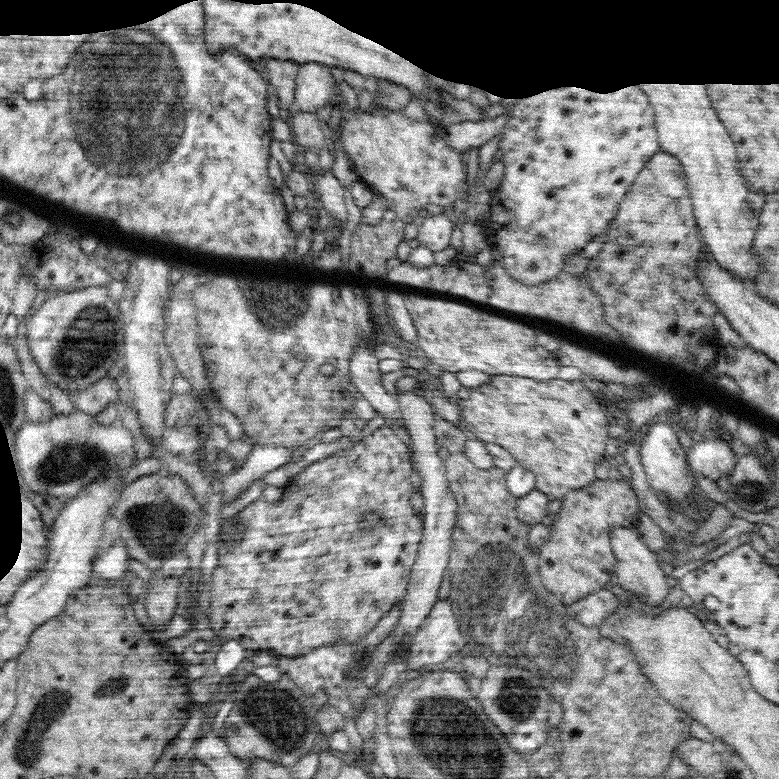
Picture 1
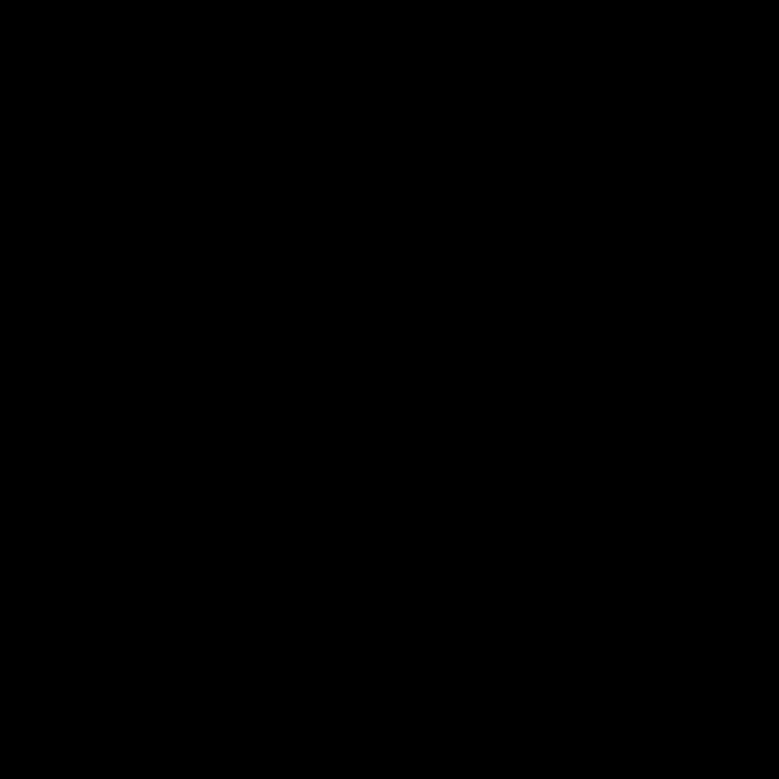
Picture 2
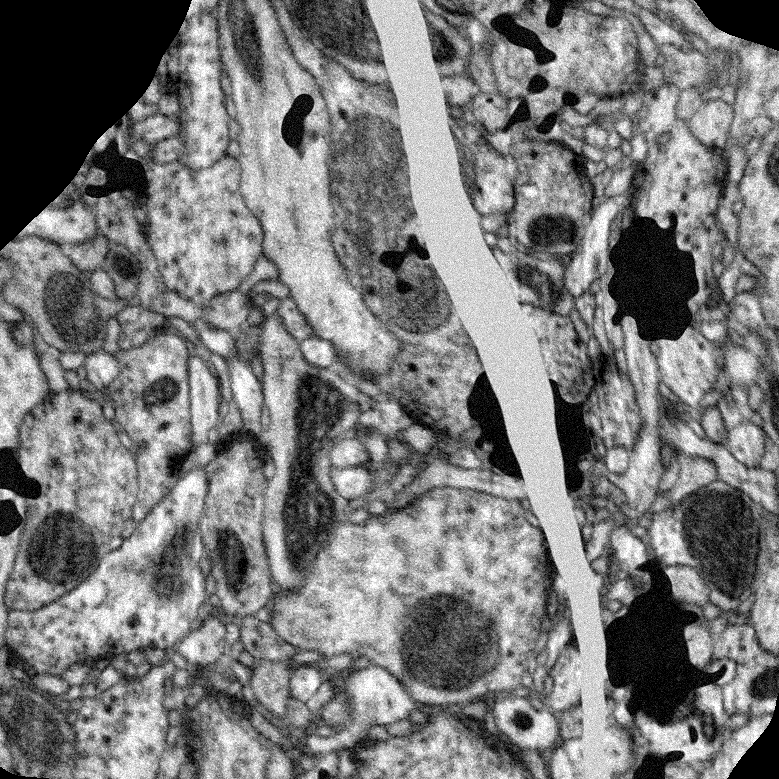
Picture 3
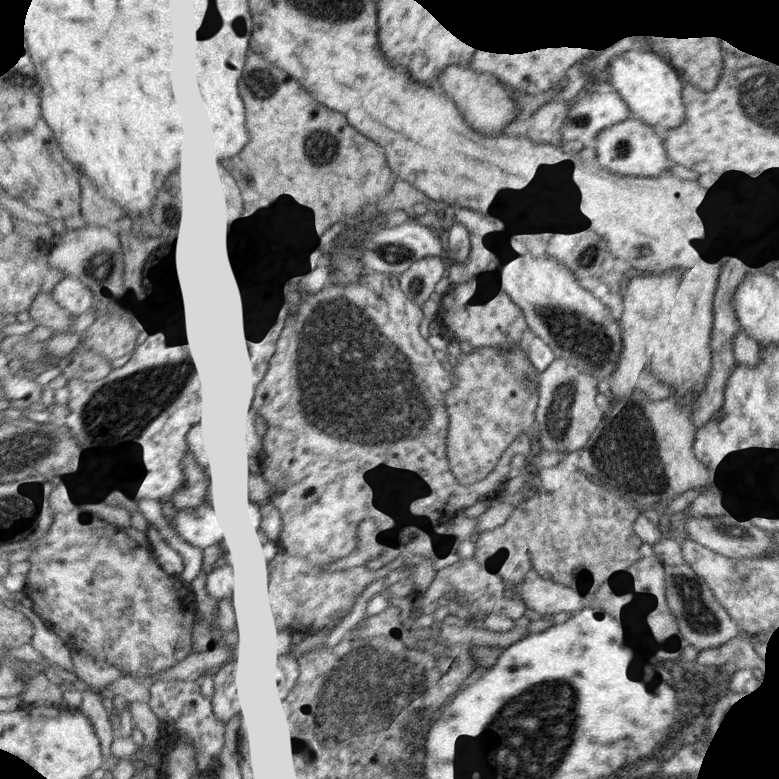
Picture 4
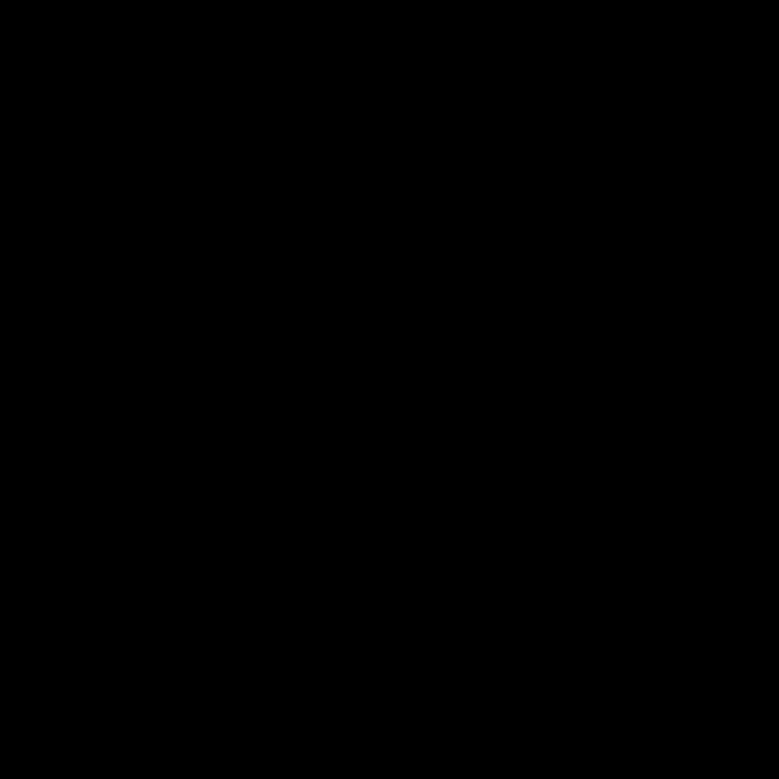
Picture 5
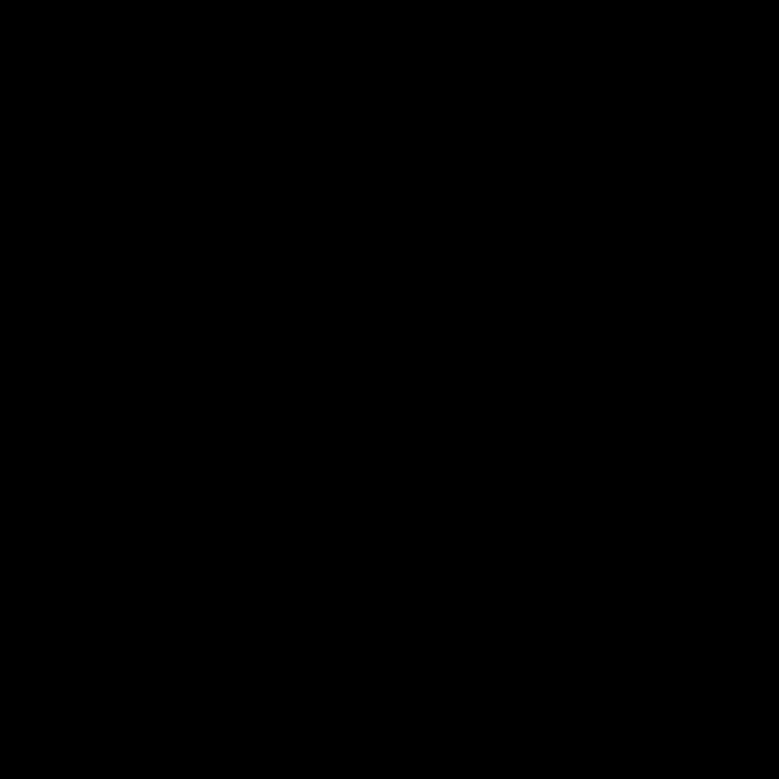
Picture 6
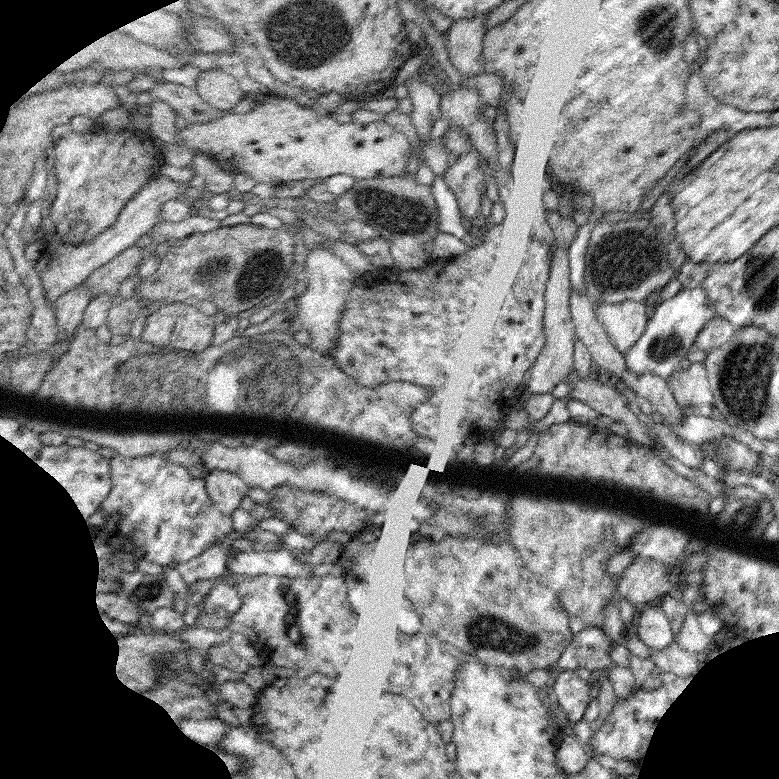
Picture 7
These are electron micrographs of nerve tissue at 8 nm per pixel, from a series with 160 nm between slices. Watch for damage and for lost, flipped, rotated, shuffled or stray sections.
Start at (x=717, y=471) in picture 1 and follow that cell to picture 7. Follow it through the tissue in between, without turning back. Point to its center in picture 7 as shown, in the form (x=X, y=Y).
(x=212, y=566)

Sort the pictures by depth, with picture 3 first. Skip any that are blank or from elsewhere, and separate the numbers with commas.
3, 7, 1, 4

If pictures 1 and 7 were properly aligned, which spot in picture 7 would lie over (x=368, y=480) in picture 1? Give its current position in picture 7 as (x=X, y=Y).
(x=463, y=429)

